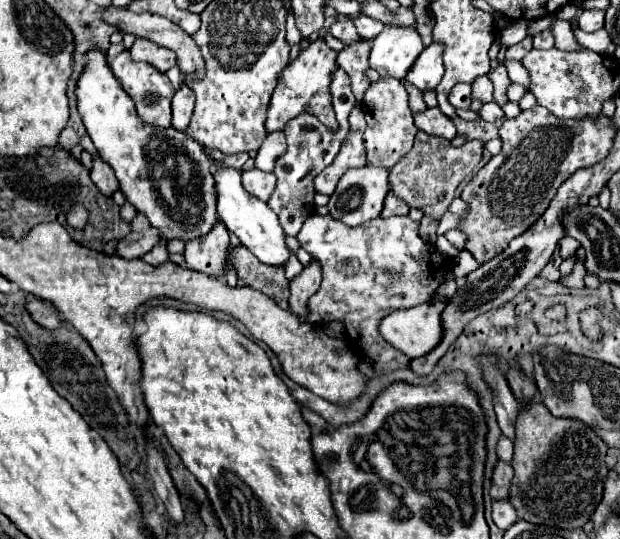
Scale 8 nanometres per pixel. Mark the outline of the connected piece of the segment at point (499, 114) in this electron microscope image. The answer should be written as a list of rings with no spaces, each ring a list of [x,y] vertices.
[[[496,102],[484,104],[478,114],[480,114],[480,118],[486,120],[486,122],[496,122],[496,120],[502,120],[502,118],[504,118],[504,112],[502,112],[502,108],[500,108]]]

